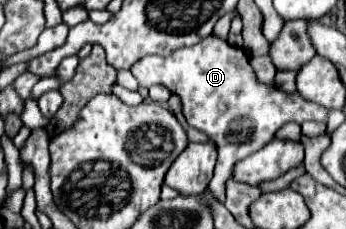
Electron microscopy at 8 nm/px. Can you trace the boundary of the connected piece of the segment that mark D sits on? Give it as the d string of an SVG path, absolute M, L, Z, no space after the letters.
M209 35L195 47L177 49L169 57L147 55L139 63L135 63L135 67L131 67L131 73L141 87L165 85L171 93L179 95L187 123L207 133L217 145L219 157L209 189L219 195L221 203L225 201L225 181L233 175L233 167L237 161L271 141L275 137L275 131L283 123L291 119L297 119L297 123L311 119L327 121L329 113L329 109L325 107L307 103L299 97L299 93L287 95L279 89L261 85L255 79L247 53L243 49L231 47L225 39L219 39L215 35Z

